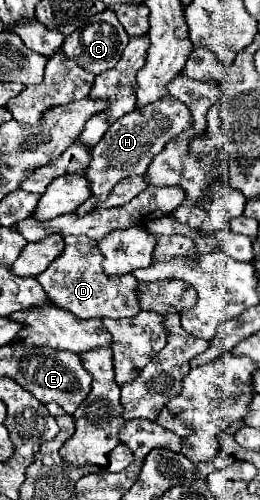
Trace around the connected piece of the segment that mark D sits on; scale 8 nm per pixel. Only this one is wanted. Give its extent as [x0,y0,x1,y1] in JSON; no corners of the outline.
[37,236,139,318]

